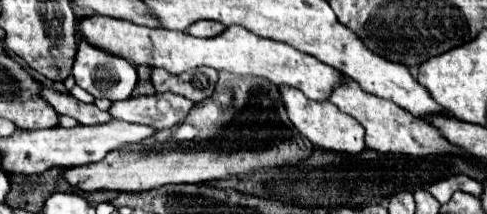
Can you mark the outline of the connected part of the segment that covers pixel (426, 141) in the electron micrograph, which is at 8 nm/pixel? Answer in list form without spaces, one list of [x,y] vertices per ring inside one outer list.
[[[341,75],[341,81],[337,83],[337,89],[333,89],[333,93],[329,95],[329,101],[333,101],[343,113],[351,115],[353,119],[357,119],[359,125],[363,125],[365,145],[379,153],[405,153],[415,157],[437,155],[437,153],[461,153],[461,149],[451,145],[431,123],[413,117],[409,111],[401,109],[399,105],[387,99],[379,99],[359,89],[359,85],[349,77]]]

